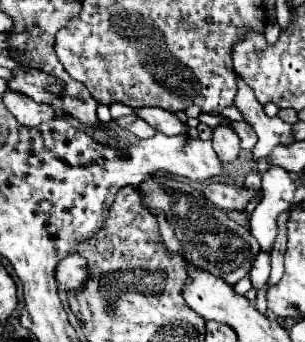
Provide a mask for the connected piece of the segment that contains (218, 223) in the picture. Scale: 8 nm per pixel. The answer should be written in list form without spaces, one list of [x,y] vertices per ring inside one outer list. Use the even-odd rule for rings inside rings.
[[[152,177],[150,181],[144,181],[140,189],[146,189],[146,207],[162,209],[168,215],[176,237],[186,249],[186,257],[190,257],[190,261],[194,261],[200,269],[222,277],[226,283],[236,283],[250,273],[256,255],[262,251],[258,241],[254,241],[248,227],[232,221],[228,213],[206,201],[198,185],[172,177]]]

